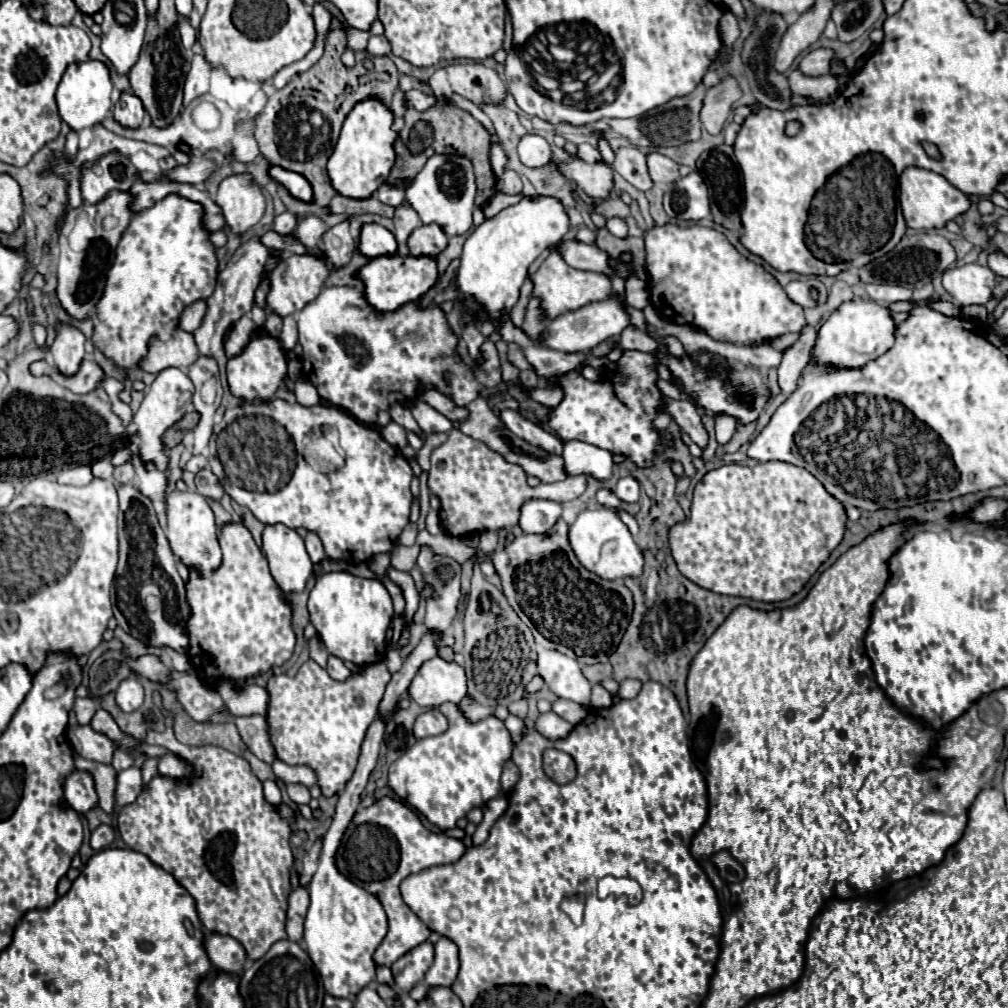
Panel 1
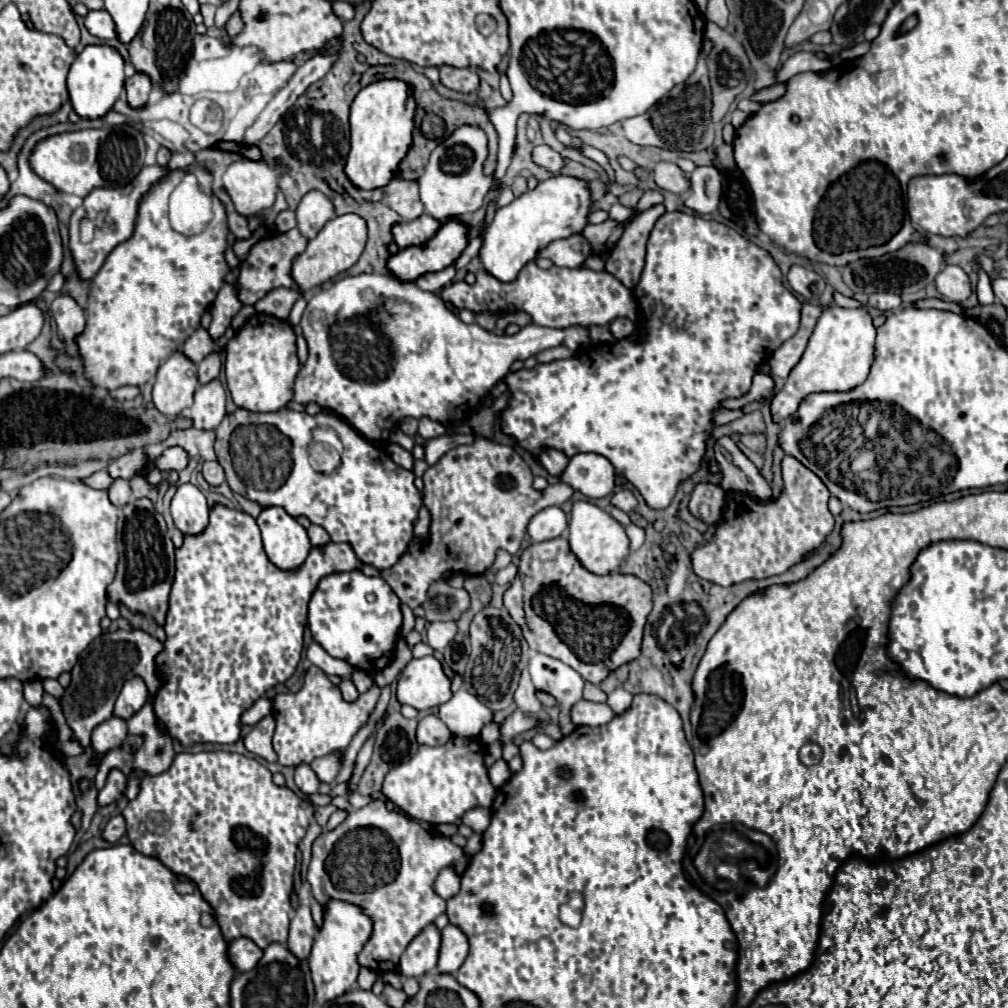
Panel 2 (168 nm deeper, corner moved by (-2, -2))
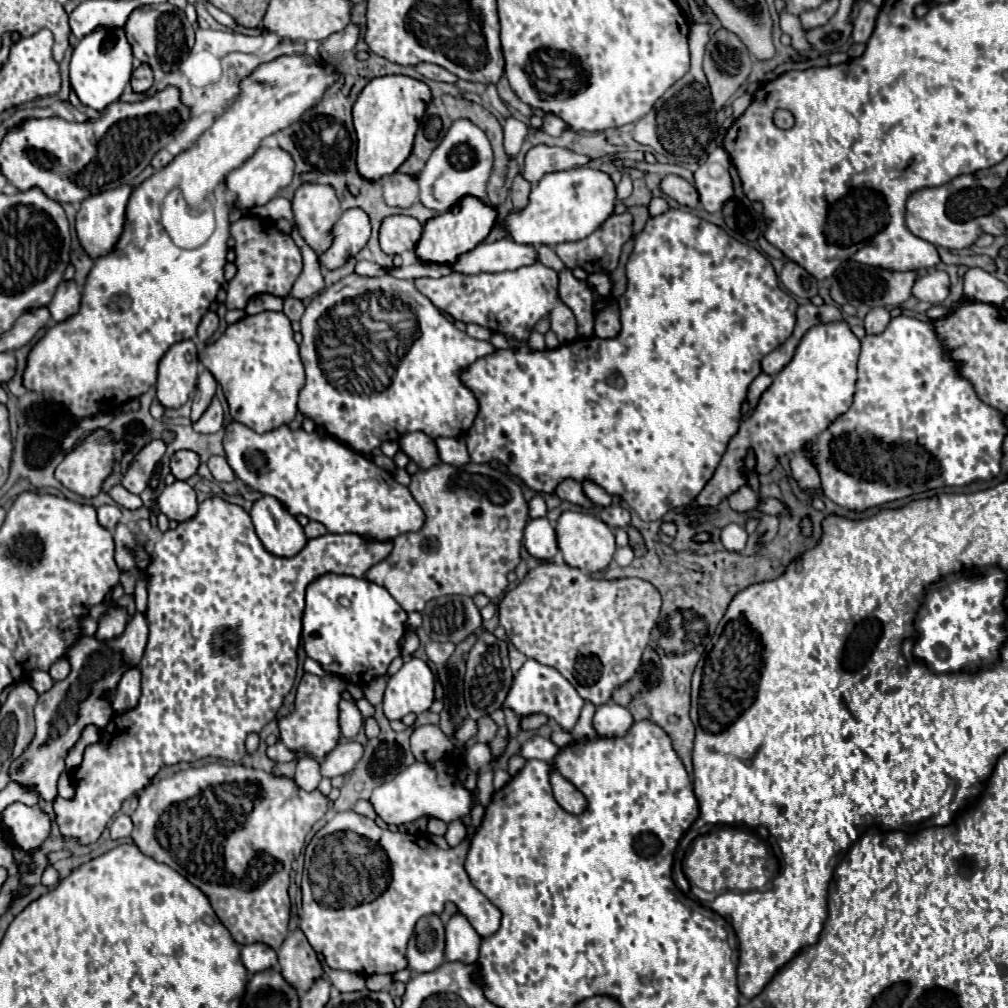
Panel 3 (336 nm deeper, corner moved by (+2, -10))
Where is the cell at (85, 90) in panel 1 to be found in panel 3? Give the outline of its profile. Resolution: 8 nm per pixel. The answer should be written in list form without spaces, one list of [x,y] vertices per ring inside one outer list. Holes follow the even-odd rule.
[[[99,26],[91,34],[83,36],[79,44],[73,48],[73,56],[69,64],[71,86],[79,96],[79,100],[97,112],[105,110],[111,102],[119,100],[123,88],[131,80],[131,72],[133,72],[133,52],[123,28]]]

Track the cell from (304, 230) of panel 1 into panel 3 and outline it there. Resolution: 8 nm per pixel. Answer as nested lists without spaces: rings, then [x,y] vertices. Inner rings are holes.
[[[301,184],[291,200],[293,216],[301,238],[317,252],[323,254],[331,242],[331,228],[341,216],[339,198],[329,184]]]

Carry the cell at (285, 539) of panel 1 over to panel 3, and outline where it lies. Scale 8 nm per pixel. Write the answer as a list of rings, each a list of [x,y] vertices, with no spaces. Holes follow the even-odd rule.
[[[261,496],[253,502],[251,520],[263,546],[275,556],[295,556],[307,544],[307,536],[297,518],[273,496]]]

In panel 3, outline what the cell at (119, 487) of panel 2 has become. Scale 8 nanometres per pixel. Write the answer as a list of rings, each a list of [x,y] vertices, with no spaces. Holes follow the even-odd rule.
[[[101,506],[101,508],[97,508],[97,520],[103,528],[113,532],[117,522],[121,520],[121,510],[117,506]]]

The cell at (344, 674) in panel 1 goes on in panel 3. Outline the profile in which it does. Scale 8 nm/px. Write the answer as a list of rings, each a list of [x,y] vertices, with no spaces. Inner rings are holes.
[[[341,700],[341,702],[339,702],[339,710],[341,710],[341,716],[339,716],[341,736],[345,736],[345,738],[355,738],[357,732],[361,730],[361,726],[363,726],[363,716],[361,716],[361,712],[357,710],[357,706],[355,706],[353,702],[347,702],[347,700]]]

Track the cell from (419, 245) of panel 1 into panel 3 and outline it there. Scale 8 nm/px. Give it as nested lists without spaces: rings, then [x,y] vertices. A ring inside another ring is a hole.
[[[387,216],[379,230],[379,244],[385,254],[403,254],[405,250],[413,250],[423,234],[423,226],[413,216]]]

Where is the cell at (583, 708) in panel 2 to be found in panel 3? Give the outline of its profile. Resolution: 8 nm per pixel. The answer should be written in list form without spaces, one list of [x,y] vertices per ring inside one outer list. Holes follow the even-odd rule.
[[[603,704],[595,712],[595,730],[599,736],[625,736],[633,726],[633,716],[619,704]]]

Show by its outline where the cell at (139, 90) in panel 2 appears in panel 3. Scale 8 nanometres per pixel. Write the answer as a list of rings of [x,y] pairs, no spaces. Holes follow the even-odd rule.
[[[139,64],[133,70],[133,78],[131,78],[131,86],[135,92],[147,92],[153,84],[153,70],[149,68],[149,64]]]

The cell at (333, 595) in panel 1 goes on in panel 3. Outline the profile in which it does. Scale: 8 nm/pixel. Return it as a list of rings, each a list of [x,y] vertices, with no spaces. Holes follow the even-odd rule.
[[[323,574],[307,586],[305,612],[303,612],[303,648],[309,658],[317,660],[325,672],[341,676],[355,686],[367,686],[371,680],[383,676],[387,666],[399,656],[399,642],[407,630],[407,612],[395,602],[395,598],[379,584],[365,578],[345,574]]]

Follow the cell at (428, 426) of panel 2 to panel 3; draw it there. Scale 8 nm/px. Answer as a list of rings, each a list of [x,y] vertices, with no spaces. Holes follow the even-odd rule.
[[[411,432],[399,438],[399,448],[405,452],[421,470],[429,470],[441,464],[435,440],[425,436],[423,432]]]

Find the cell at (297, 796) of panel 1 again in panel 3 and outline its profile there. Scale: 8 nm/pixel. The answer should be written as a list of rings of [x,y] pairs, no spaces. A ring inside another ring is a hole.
[[[301,758],[297,762],[297,770],[295,770],[295,780],[301,788],[305,790],[315,790],[319,786],[319,780],[321,780],[321,764],[315,760],[315,758]]]

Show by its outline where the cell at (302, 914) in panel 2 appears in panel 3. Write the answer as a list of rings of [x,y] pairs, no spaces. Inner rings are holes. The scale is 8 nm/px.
[[[297,928],[279,948],[279,964],[283,978],[297,990],[307,992],[317,978],[325,978],[325,970],[305,934]]]

